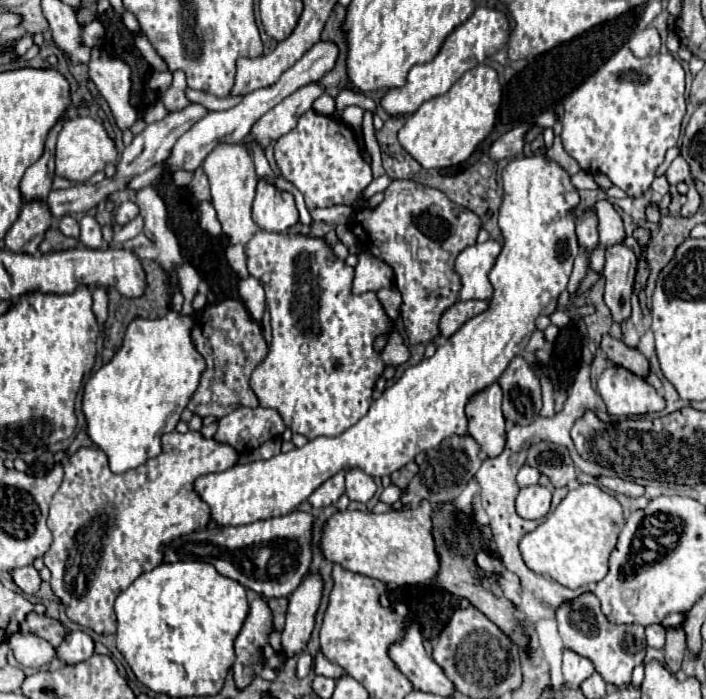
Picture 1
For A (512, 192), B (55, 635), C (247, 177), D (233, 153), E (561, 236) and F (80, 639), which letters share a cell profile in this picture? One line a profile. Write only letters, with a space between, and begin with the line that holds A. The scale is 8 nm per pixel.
A E
B
C D
F

